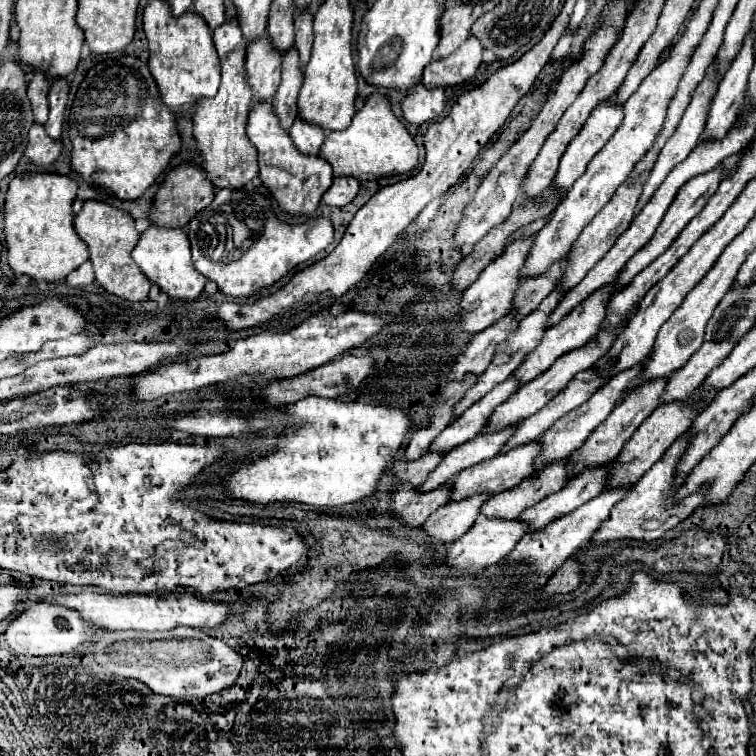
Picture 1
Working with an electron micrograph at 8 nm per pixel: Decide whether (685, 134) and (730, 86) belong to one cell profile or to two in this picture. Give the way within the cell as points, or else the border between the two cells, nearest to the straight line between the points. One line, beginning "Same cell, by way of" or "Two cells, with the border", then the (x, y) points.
Two cells, with the border (699, 142), (703, 129), (706, 127), (706, 120), (708, 117), (708, 112), (710, 111), (711, 99), (713, 98), (713, 95), (718, 91), (719, 79)

